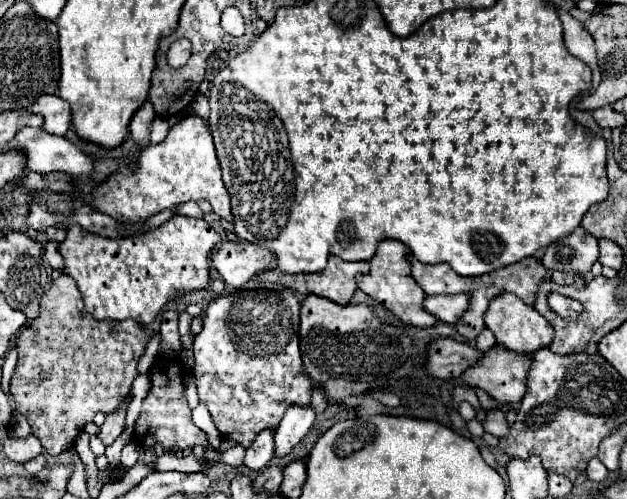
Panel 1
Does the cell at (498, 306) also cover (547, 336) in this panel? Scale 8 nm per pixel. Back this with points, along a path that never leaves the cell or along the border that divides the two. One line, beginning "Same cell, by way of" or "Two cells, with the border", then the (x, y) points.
Same cell, by way of (532, 316)

